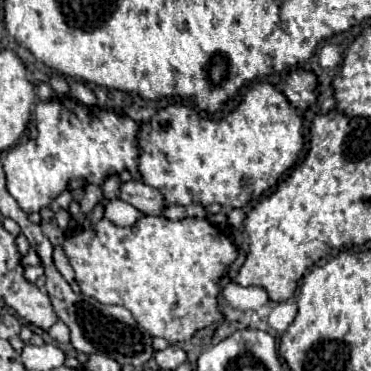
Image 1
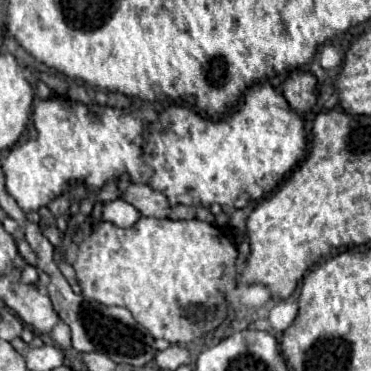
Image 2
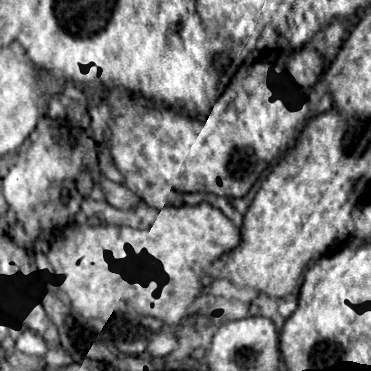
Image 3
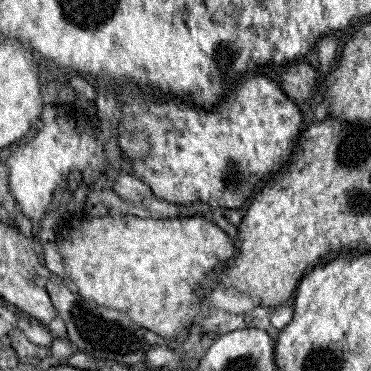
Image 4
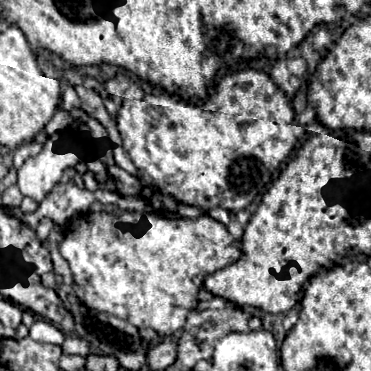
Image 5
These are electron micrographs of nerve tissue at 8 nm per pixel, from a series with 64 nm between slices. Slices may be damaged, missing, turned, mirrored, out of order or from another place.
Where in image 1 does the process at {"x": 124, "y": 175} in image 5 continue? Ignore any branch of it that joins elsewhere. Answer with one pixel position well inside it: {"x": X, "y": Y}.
{"x": 143, "y": 197}

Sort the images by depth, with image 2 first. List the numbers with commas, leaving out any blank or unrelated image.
2, 1, 4, 3, 5

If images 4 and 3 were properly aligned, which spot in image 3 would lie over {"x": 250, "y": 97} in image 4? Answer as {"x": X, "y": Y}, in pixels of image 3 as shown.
{"x": 256, "y": 86}

